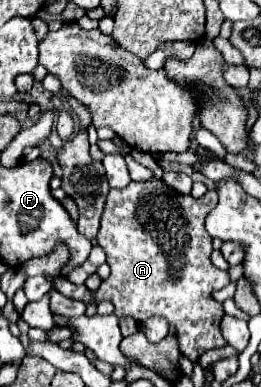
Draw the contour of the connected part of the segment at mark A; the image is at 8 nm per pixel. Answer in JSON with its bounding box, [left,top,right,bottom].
[49,178,229,362]

